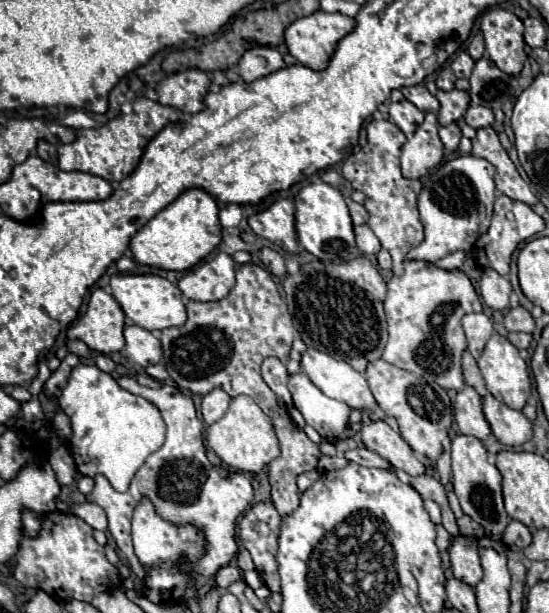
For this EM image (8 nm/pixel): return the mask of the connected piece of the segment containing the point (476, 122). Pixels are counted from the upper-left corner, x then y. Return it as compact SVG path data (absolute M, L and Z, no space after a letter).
M470 105L466 115L464 115L466 123L474 129L482 129L482 127L492 127L494 125L494 113L488 107L478 107L478 105Z

